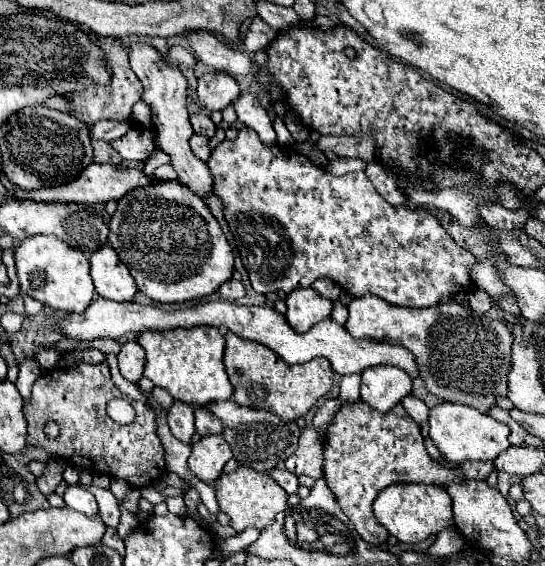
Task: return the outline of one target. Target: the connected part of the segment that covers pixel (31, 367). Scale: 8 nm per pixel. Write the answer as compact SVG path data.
M24 361L20 365L20 373L18 373L18 381L16 381L16 387L18 391L22 393L24 401L30 399L30 393L32 393L32 385L34 381L42 375L42 367L36 363L36 361Z

